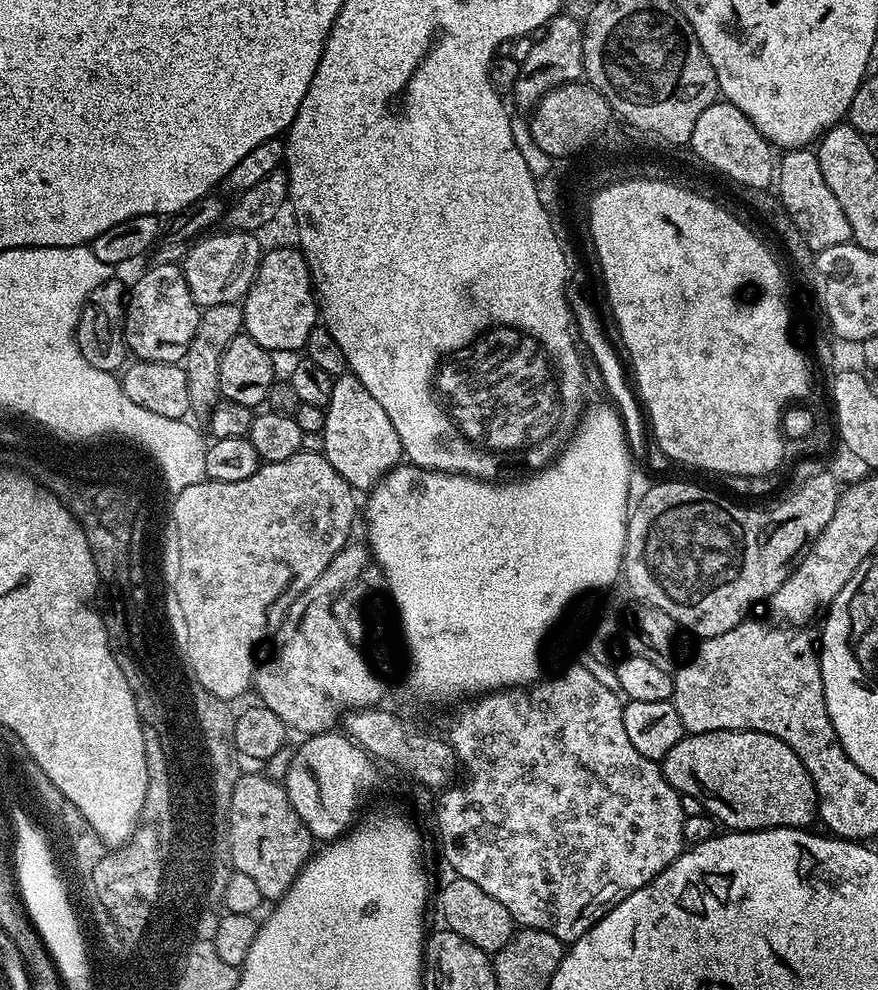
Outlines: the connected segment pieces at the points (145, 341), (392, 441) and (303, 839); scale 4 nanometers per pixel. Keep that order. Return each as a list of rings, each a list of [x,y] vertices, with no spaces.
[[[156,264],[148,268],[136,280],[132,293],[126,299],[126,311],[122,321],[122,340],[130,349],[136,360],[150,362],[170,362],[171,364],[183,361],[184,355],[190,350],[190,342],[194,342],[201,309],[194,302],[190,290],[186,286],[183,267],[176,264]]]
[[[351,374],[335,377],[332,381],[332,393],[328,407],[324,409],[324,451],[323,456],[350,482],[350,486],[357,490],[371,490],[379,484],[382,477],[387,476],[393,468],[397,467],[402,460],[402,449],[398,430],[394,430],[394,425],[390,423],[390,417],[386,415],[386,410],[382,410],[380,405],[366,386],[358,382],[358,378]]]
[[[256,772],[242,774],[234,786],[228,818],[230,854],[235,871],[253,880],[265,901],[275,902],[288,893],[296,875],[312,859],[314,839],[295,813],[285,785]]]

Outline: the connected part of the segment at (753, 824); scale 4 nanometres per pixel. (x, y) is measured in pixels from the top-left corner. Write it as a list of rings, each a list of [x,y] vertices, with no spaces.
[[[698,732],[685,734],[674,750],[662,761],[664,777],[677,792],[702,802],[705,813],[725,829],[734,832],[757,832],[767,828],[807,829],[811,820],[817,819],[816,791],[814,782],[802,766],[798,754],[786,746],[777,736],[765,732]]]

